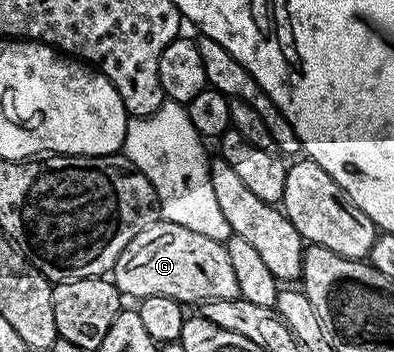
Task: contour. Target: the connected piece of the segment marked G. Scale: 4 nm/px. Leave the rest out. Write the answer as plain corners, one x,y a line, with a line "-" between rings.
159,220
144,232
139,232
132,244
120,252
112,271
114,287
127,299
141,300
148,296
168,296
183,304
232,300
240,295
240,284
236,284
236,272
228,257
225,242
211,240
184,228
184,224
172,224

